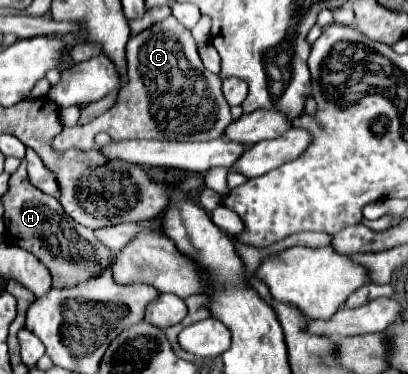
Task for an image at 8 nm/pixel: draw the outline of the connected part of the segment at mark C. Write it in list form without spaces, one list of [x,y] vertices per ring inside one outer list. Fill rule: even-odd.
[[[174,16],[158,22],[152,30],[144,30],[144,34],[130,36],[126,46],[126,62],[128,84],[122,86],[116,106],[90,124],[64,128],[64,132],[54,140],[58,150],[68,150],[72,146],[81,150],[92,149],[98,132],[110,134],[116,142],[132,138],[176,142],[214,140],[222,138],[224,130],[234,122],[230,106],[224,102],[220,90],[220,78],[204,68],[192,32],[176,22]]]

